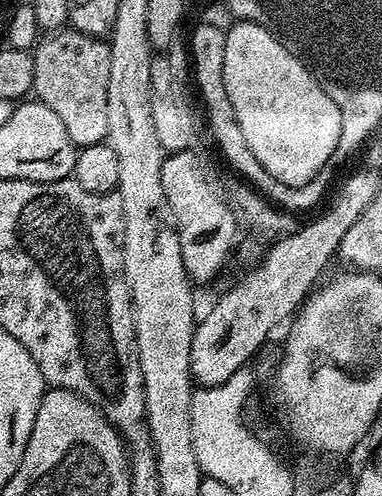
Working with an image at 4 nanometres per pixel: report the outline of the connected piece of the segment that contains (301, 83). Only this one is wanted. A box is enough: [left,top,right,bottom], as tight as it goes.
[222,21,342,187]

